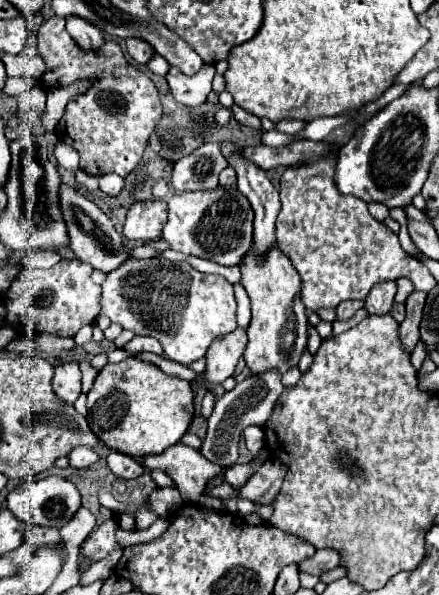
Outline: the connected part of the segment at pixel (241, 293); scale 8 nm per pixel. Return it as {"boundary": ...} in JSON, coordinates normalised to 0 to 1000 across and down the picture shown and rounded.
{"boundary":[[[533,476],[533,496],[538,496],[538,509],[542,509],[542,546],[547,550],[565,550],[569,543],[569,503],[551,482],[551,476]]]}

